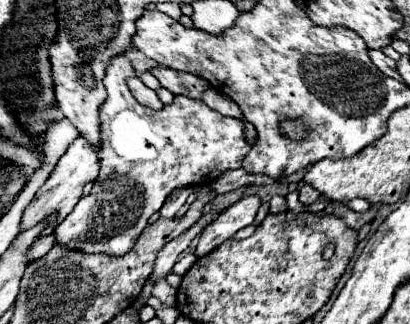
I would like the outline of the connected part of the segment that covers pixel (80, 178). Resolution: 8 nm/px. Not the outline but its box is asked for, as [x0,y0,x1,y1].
[21,135,99,229]

